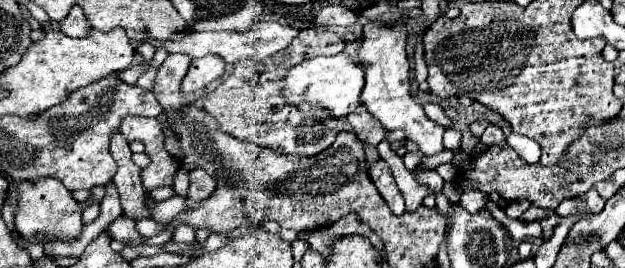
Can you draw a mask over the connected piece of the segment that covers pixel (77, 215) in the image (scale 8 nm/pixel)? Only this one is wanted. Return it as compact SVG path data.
M42 178L40 182L18 182L20 200L16 210L16 230L22 238L56 238L60 242L74 242L84 230L82 204L56 178Z

